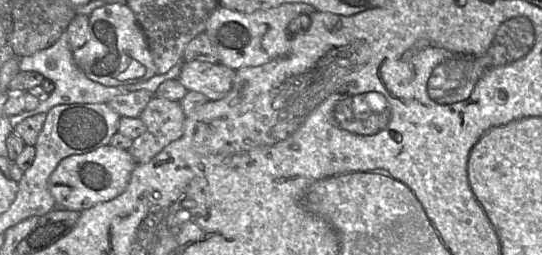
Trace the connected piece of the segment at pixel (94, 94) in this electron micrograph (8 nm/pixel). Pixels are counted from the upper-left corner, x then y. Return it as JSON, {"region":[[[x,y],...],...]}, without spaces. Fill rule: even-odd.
{"region":[[[66,29],[66,31],[62,33],[59,39],[51,46],[39,50],[30,56],[20,57],[19,59],[20,71],[39,72],[45,77],[45,79],[51,80],[55,85],[54,90],[52,91],[52,93],[49,94],[47,99],[40,101],[39,105],[33,110],[24,110],[24,114],[26,115],[26,117],[39,113],[46,114],[52,107],[58,104],[108,103],[115,96],[139,89],[147,90],[150,93],[155,94],[159,85],[164,81],[170,79],[178,79],[184,63],[185,60],[183,59],[182,61],[174,65],[167,73],[157,73],[156,75],[144,82],[121,86],[104,86],[100,83],[90,80],[84,74],[84,72],[76,65],[72,55],[72,50],[69,46],[68,33]],[[50,59],[56,62],[54,68],[48,66],[48,61]]]}

